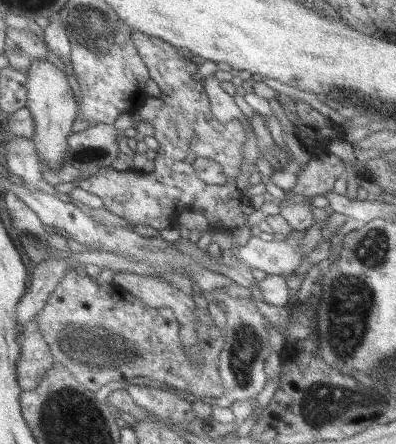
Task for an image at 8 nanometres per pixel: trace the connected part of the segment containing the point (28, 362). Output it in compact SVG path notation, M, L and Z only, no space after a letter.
M36 319L27 323L19 335L19 362L17 362L17 383L22 391L33 390L39 386L39 378L45 376L47 369L55 364L49 345L39 332Z

